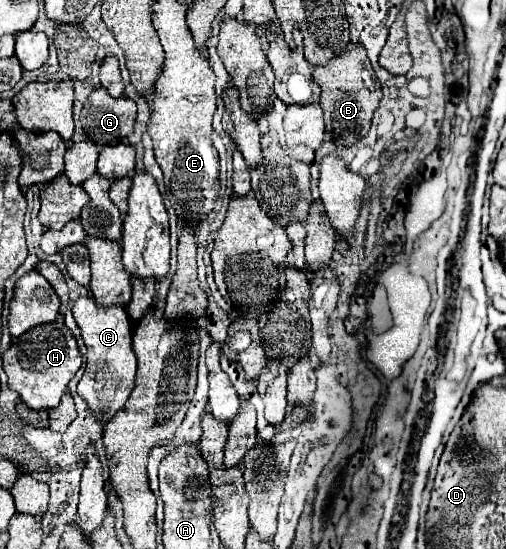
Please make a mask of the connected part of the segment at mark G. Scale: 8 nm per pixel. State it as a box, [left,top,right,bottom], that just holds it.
[82,87,136,145]

